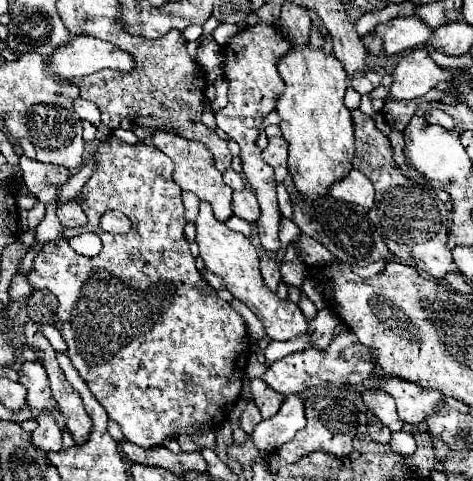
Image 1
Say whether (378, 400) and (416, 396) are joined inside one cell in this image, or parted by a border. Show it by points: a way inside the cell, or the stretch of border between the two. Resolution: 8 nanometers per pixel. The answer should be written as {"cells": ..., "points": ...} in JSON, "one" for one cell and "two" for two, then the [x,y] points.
{"cells":"two","points":[[373,385],[375,388],[385,391],[386,393],[389,393],[395,399],[398,415],[405,422]]}

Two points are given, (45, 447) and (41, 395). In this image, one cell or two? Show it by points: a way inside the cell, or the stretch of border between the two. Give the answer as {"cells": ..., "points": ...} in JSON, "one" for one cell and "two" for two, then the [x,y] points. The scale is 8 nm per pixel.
{"cells":"two","points":[[37,419],[38,417],[41,417],[44,413],[50,412],[51,414],[53,414],[54,419],[58,424],[58,427],[62,430],[63,433]]}

